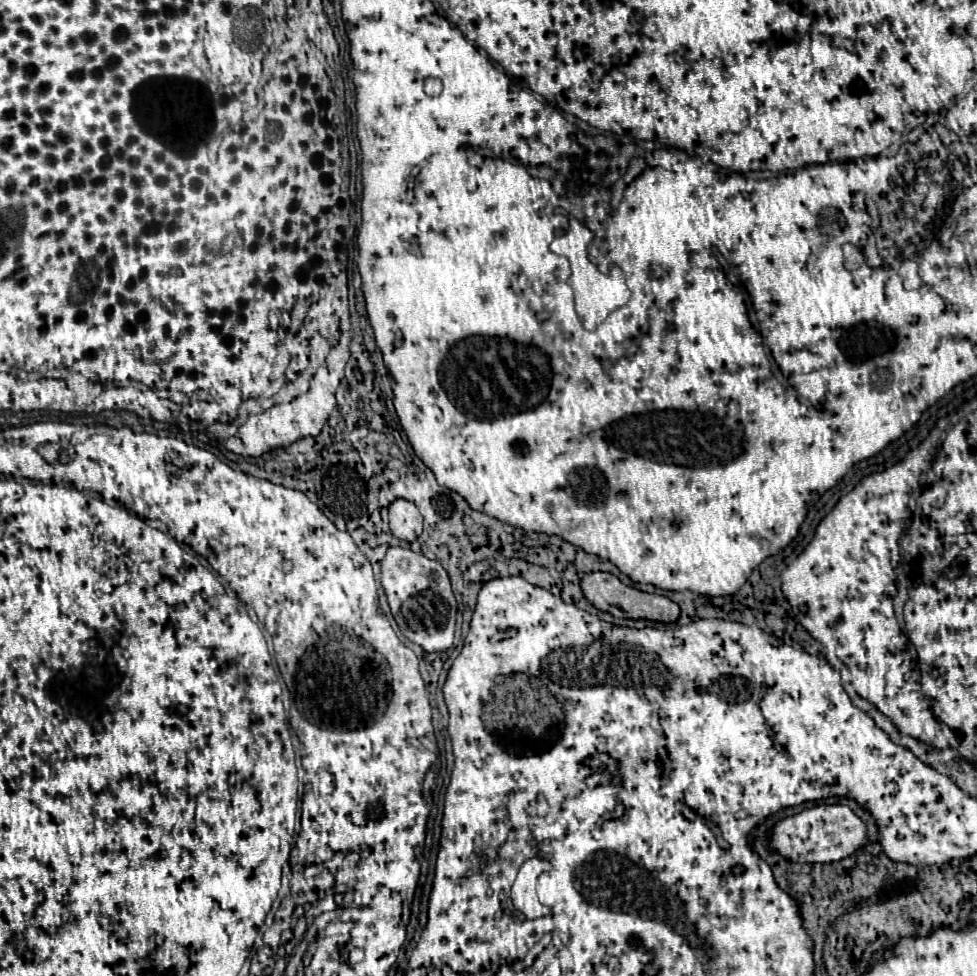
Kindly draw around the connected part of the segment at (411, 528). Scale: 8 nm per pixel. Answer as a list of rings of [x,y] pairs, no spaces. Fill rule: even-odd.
[[[397,498],[389,504],[389,528],[397,538],[413,542],[421,536],[423,516],[413,502]]]

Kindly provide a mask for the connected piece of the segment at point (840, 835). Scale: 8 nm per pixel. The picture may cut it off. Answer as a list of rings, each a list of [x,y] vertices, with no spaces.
[[[821,804],[807,808],[801,814],[775,824],[771,836],[771,848],[783,858],[809,864],[843,860],[863,848],[863,844],[867,844],[867,824],[849,806],[843,804]]]

